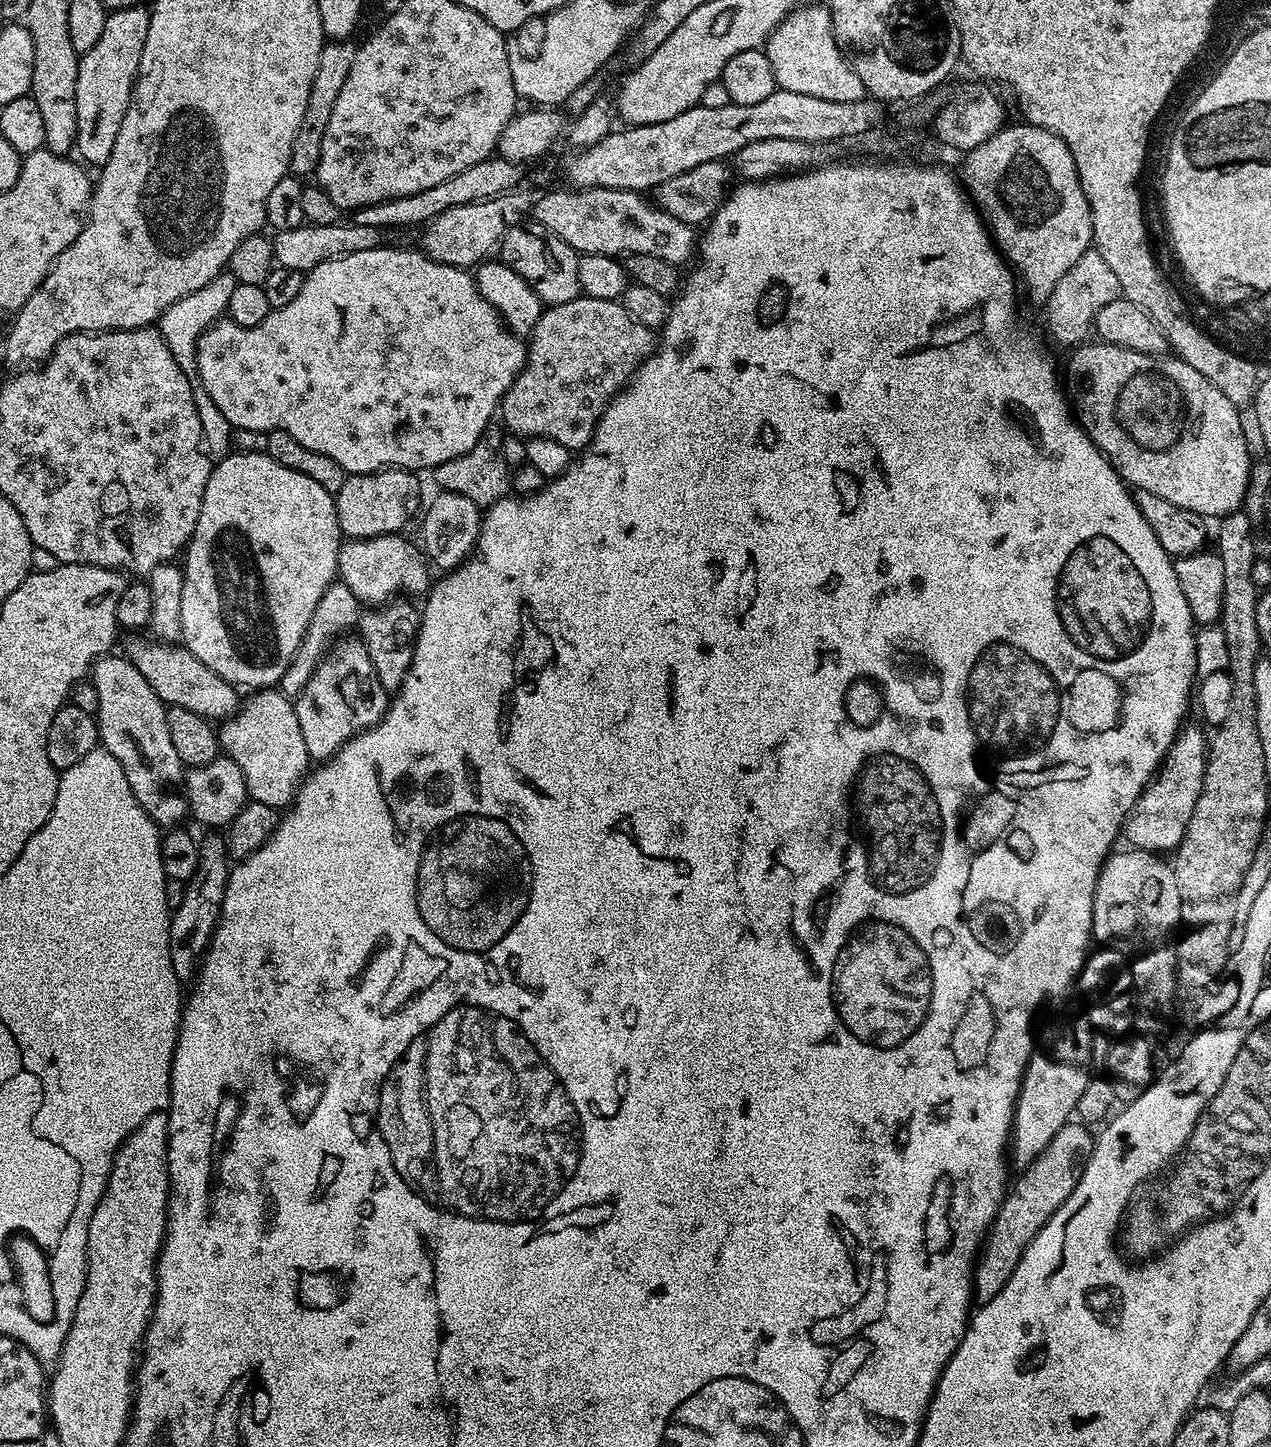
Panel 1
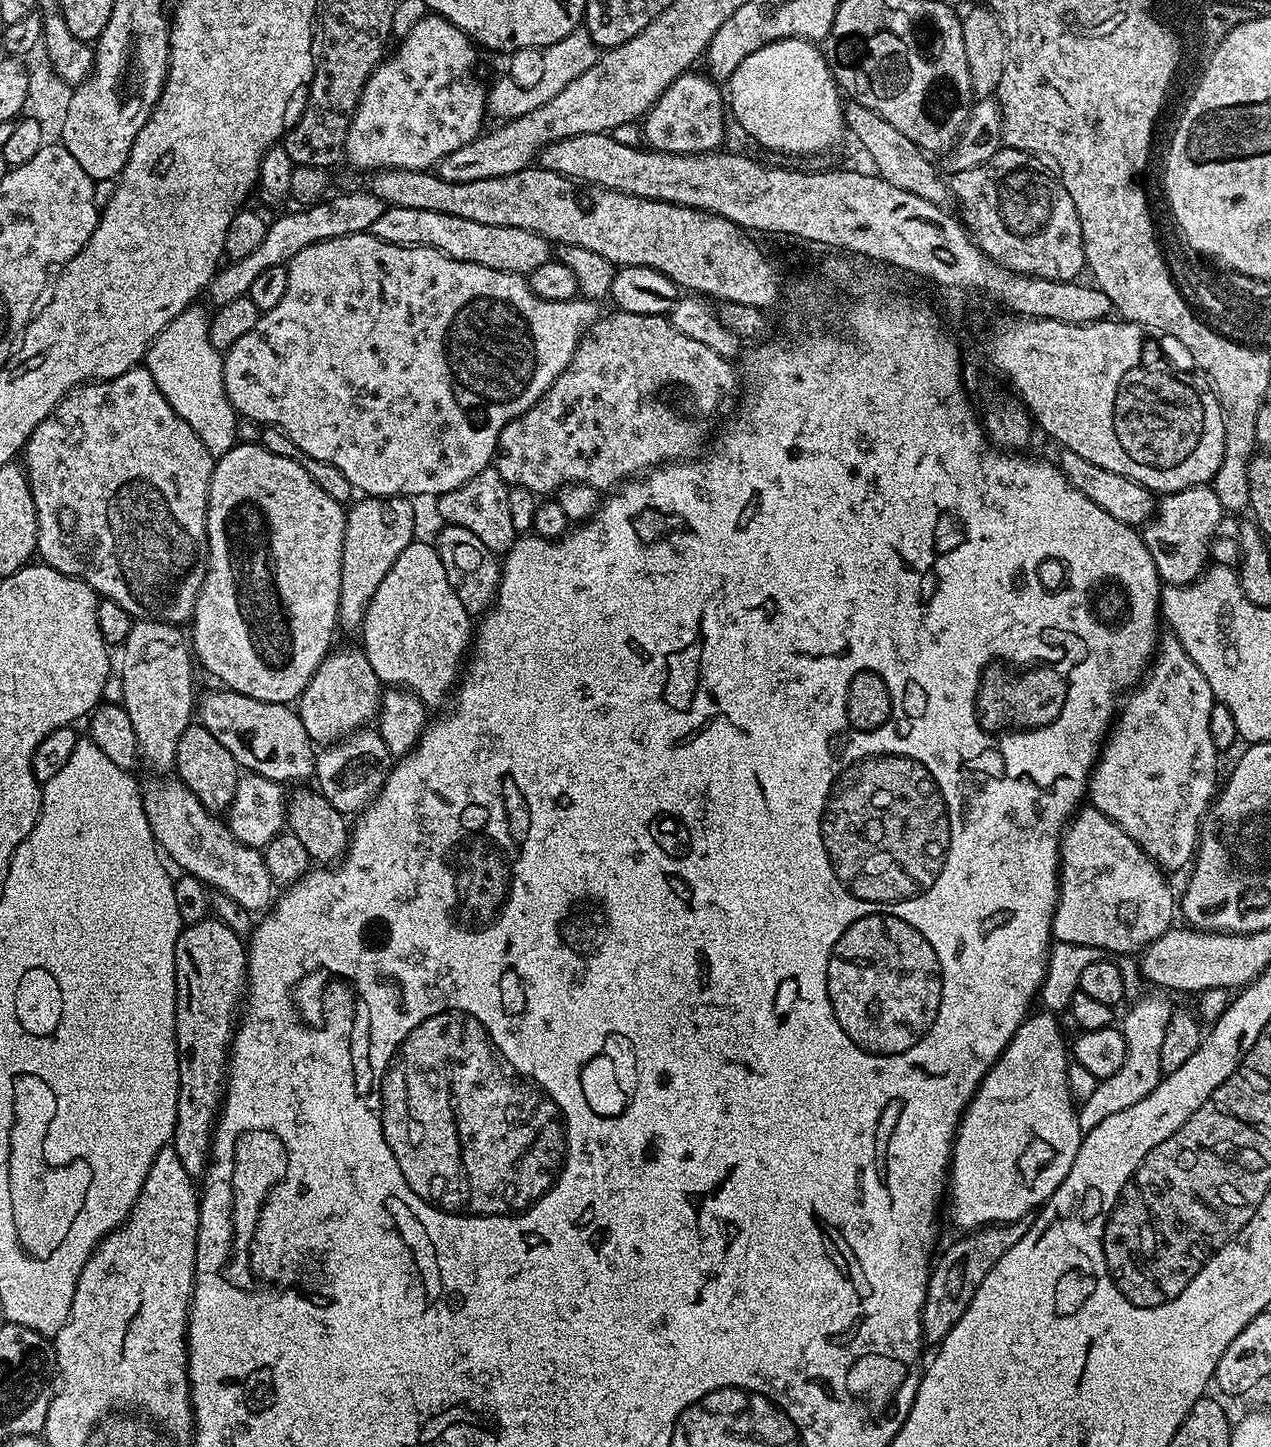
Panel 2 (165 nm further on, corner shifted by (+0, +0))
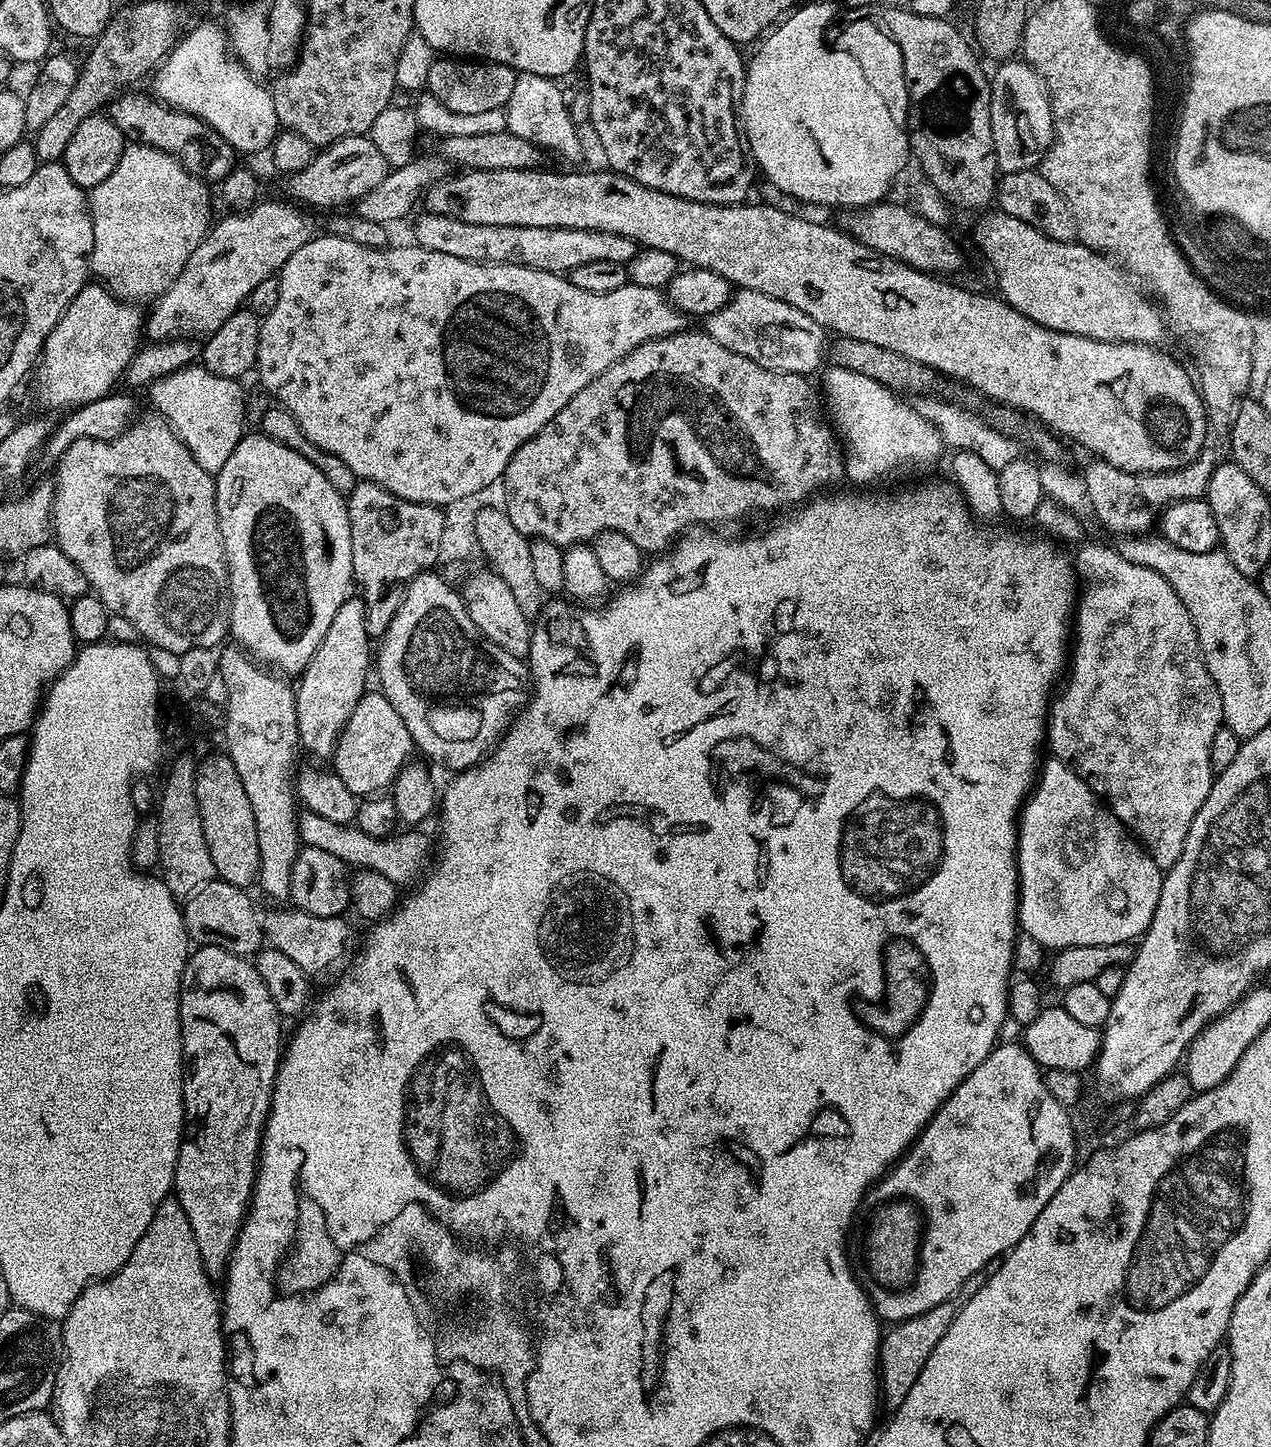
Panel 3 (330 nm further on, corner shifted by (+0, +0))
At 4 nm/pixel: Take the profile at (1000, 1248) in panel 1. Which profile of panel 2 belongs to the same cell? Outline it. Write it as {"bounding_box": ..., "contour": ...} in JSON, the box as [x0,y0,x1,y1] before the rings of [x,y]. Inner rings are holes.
{"bounding_box":[922,1219,1029,1345],"contour":[[[1027,1219],[1015,1220],[1009,1224],[990,1224],[982,1228],[969,1231],[961,1240],[956,1240],[931,1265],[928,1274],[928,1289],[926,1302],[922,1306],[922,1330],[924,1339],[929,1345],[939,1345],[940,1341],[950,1334],[950,1330],[966,1314],[966,1306],[974,1298],[978,1286],[982,1286],[982,1278],[994,1270],[998,1258],[1011,1250],[1014,1245],[1026,1234],[1029,1221]]]}

